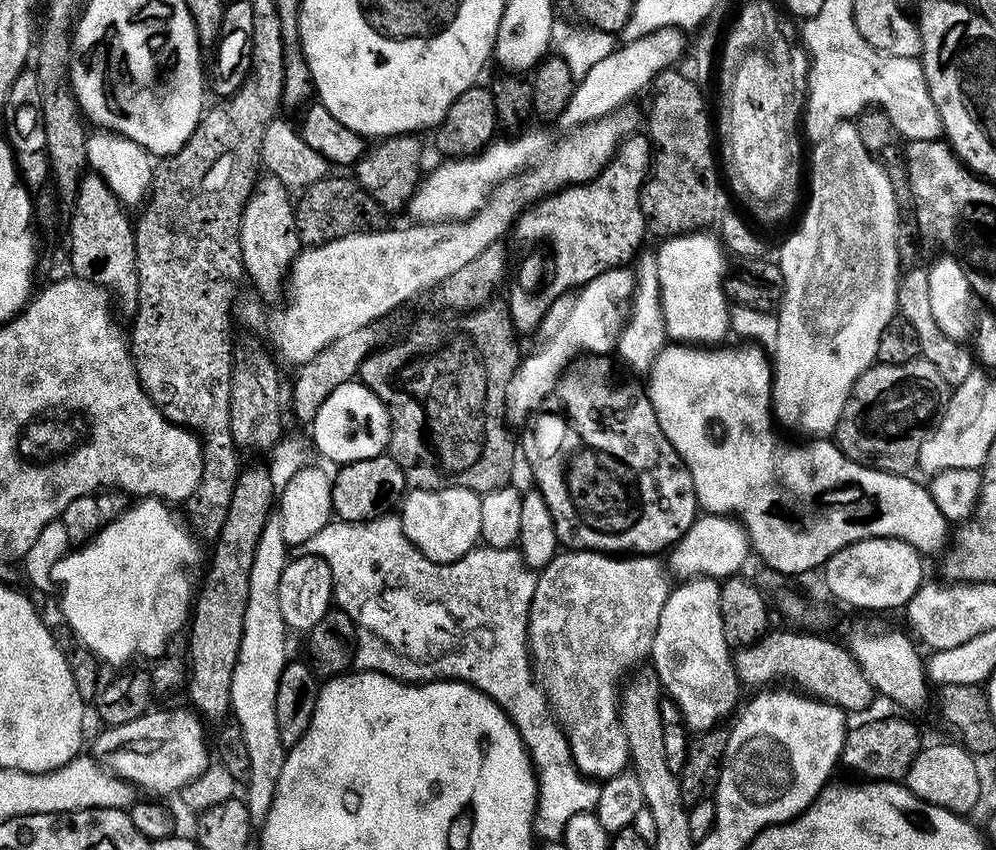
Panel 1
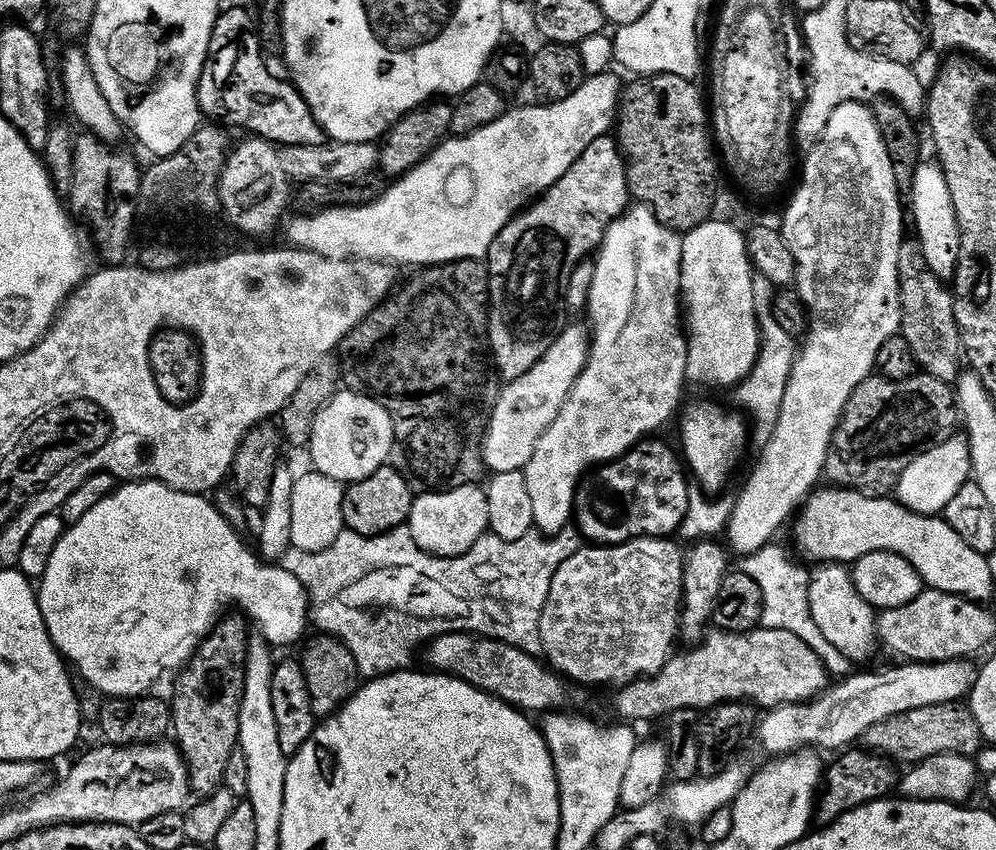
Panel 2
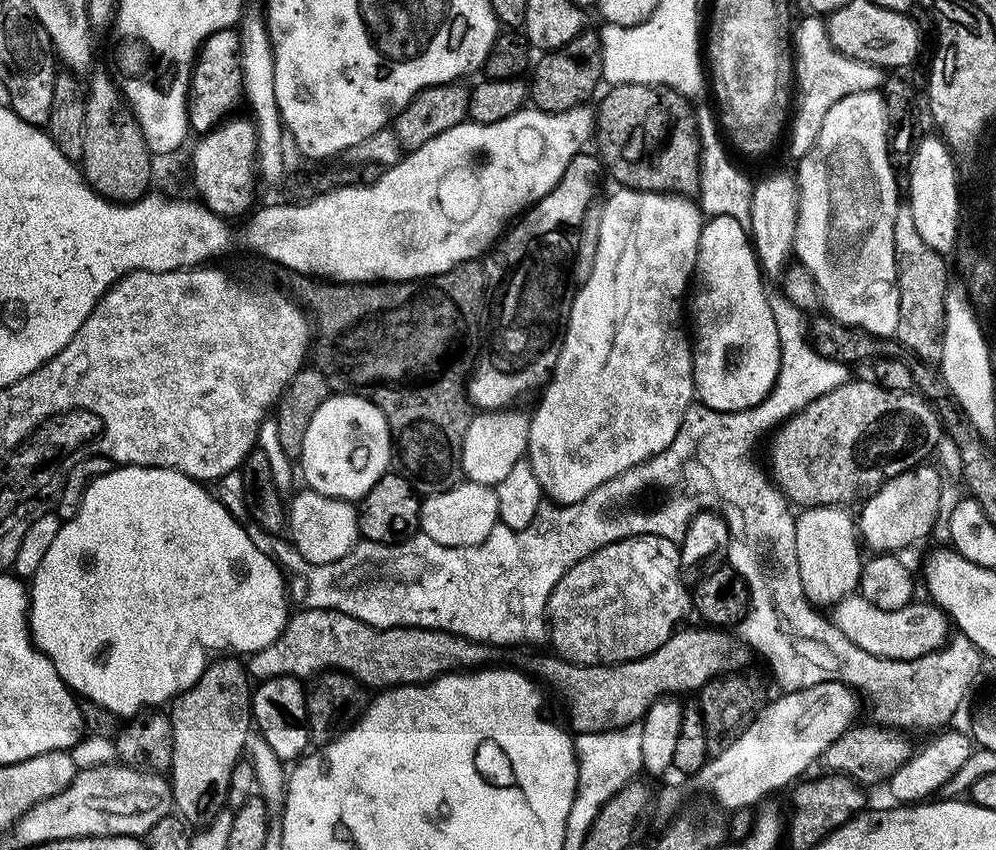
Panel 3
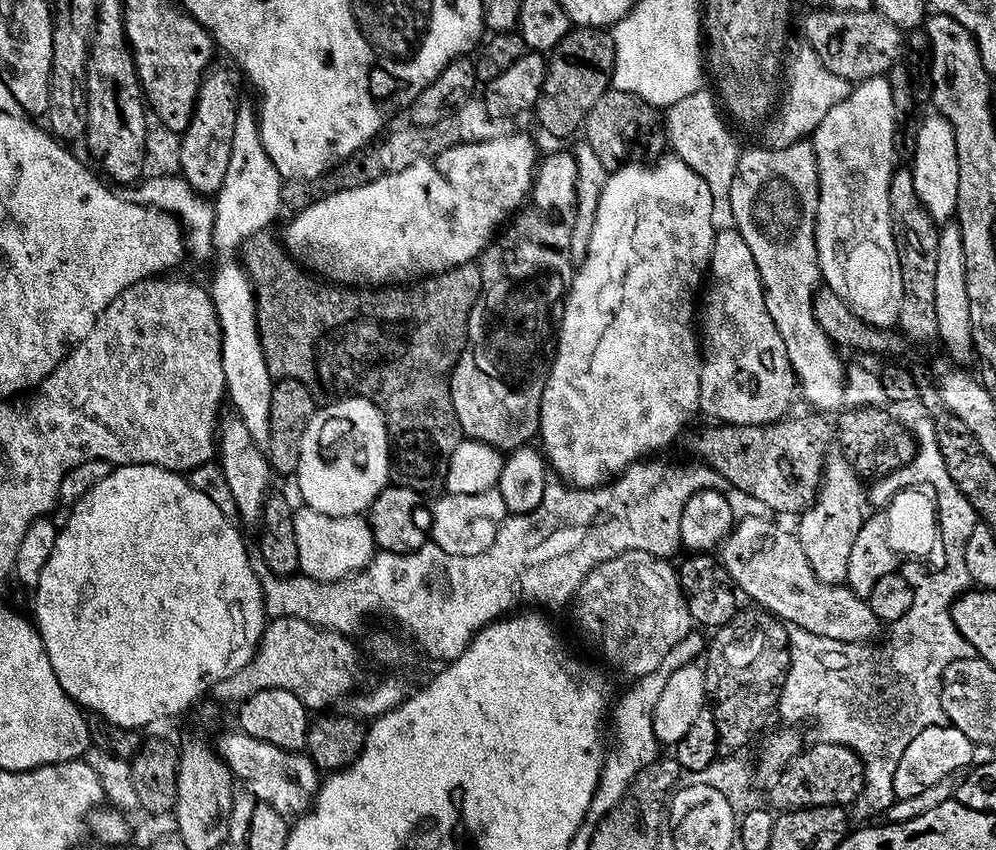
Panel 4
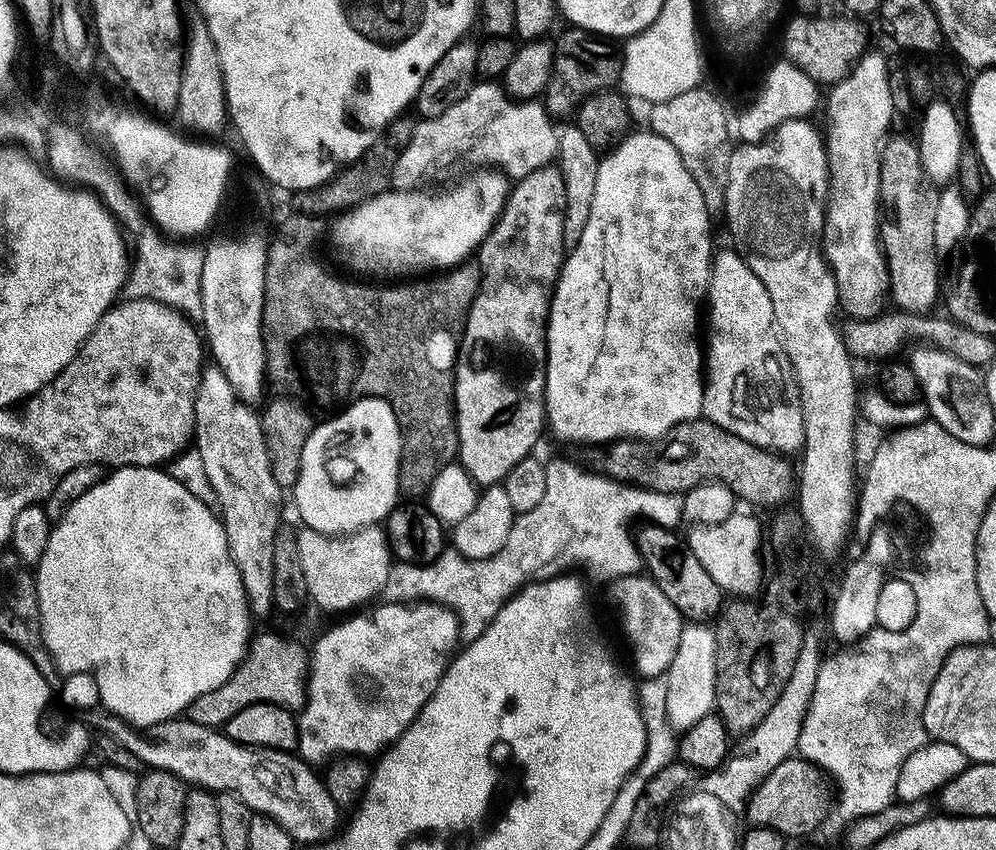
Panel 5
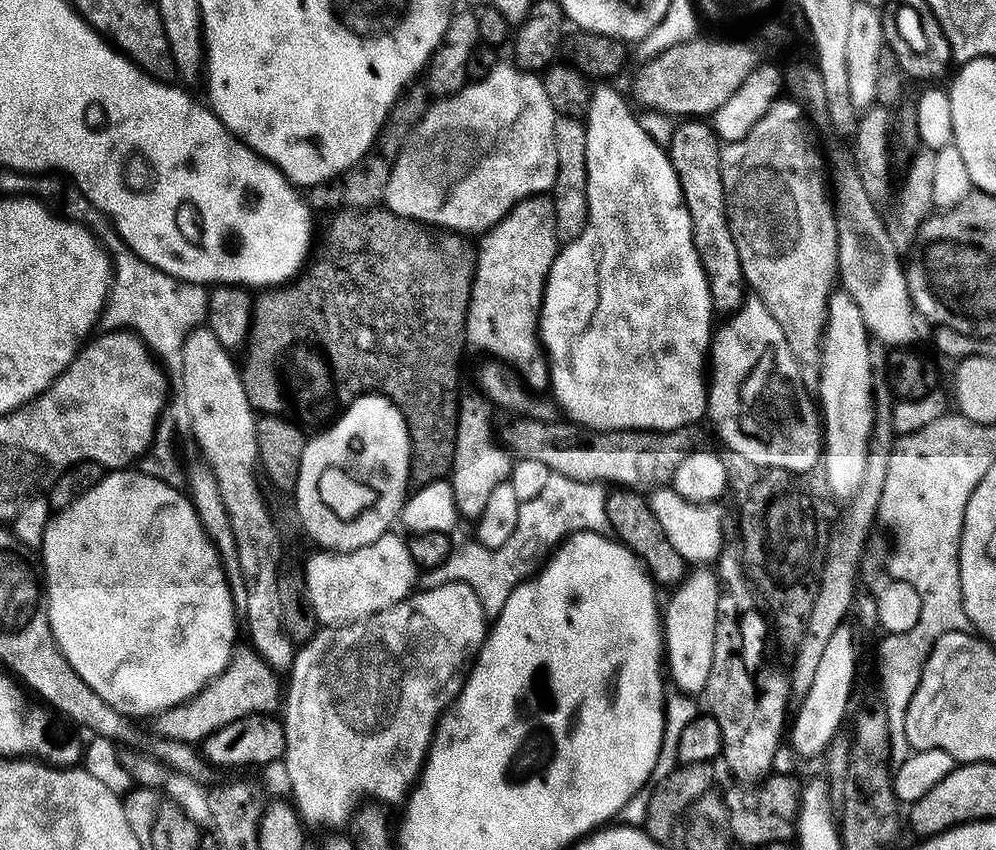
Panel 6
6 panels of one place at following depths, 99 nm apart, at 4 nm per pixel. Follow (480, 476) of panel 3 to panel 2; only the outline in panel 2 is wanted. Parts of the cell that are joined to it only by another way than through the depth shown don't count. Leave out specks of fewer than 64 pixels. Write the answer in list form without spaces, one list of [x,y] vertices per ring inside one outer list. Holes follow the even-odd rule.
[[[561,327],[555,342],[518,378],[507,381],[504,389],[495,393],[487,421],[482,429],[482,455],[485,469],[492,472],[521,470],[534,454],[538,438],[558,414],[576,376],[588,360],[590,336],[580,328]],[[500,392],[500,393],[499,393]],[[496,400],[496,401],[495,401]],[[493,402],[493,404],[492,404]]]

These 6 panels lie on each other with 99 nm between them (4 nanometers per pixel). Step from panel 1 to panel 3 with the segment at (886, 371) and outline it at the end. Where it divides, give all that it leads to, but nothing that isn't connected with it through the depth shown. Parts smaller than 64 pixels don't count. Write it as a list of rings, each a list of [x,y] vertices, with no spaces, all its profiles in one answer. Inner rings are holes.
[[[852,378],[848,383],[838,386],[837,389],[830,390],[829,393],[818,397],[816,400],[810,401],[805,408],[801,409],[800,412],[794,413],[771,433],[770,441],[772,440],[772,445],[768,448],[768,466],[766,465],[767,471],[770,473],[770,480],[793,505],[800,504],[801,509],[823,508],[825,506],[852,506],[855,500],[858,500],[858,502],[867,501],[869,497],[875,495],[888,479],[923,465],[929,459],[927,456],[939,446],[942,416],[939,411],[936,413],[932,408],[935,408],[933,401],[927,400],[925,396],[920,395],[915,390],[911,392],[891,392],[882,386],[878,386],[871,379],[857,380],[857,378]]]

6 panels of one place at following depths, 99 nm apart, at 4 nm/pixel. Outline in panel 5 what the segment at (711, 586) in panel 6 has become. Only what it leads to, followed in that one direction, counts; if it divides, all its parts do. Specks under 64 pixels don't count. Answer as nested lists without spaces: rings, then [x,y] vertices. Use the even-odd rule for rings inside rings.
[[[704,622],[685,623],[682,638],[678,638],[678,652],[666,673],[666,714],[677,733],[686,731],[701,718],[713,715],[716,708],[715,656],[713,629]]]

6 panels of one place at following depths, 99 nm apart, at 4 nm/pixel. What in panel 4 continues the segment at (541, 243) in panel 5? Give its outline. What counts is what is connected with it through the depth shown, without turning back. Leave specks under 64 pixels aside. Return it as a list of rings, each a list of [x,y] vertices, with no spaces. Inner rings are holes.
[[[571,151],[552,152],[545,160],[543,157],[534,173],[530,195],[511,221],[512,229],[505,234],[497,252],[487,253],[488,264],[480,264],[484,287],[476,301],[474,319],[468,326],[466,347],[452,368],[450,394],[461,433],[469,440],[479,440],[497,450],[525,447],[537,439],[540,431],[542,390],[556,354],[558,305],[570,283],[570,268],[568,272],[564,260],[576,217],[577,180],[576,157]]]

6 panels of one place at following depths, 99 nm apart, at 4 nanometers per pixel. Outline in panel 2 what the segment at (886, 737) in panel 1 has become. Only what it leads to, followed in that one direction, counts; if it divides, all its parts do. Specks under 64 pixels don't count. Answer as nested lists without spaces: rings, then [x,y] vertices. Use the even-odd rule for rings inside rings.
[[[852,746],[841,751],[837,755],[841,756],[829,768],[827,765],[823,769],[822,783],[814,805],[814,820],[817,825],[826,825],[832,820],[838,819],[842,814],[846,814],[846,810],[854,810],[871,800],[883,800],[891,793],[888,792],[891,788],[897,787],[897,765],[887,755],[875,750],[856,747],[860,746]]]

